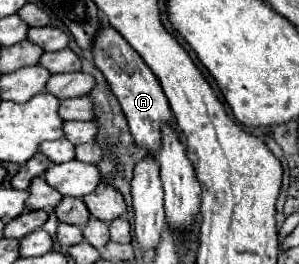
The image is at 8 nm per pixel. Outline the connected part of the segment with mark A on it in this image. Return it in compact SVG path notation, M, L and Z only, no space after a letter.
M109 24L103 26L103 32L99 32L99 40L95 40L93 58L95 58L95 66L103 72L103 76L107 78L113 94L117 96L117 100L123 108L123 114L127 118L133 142L139 148L145 148L147 154L157 156L159 148L161 148L161 128L163 128L163 124L177 128L173 112L169 108L165 92L161 90L161 84L159 84L157 76L141 60L141 56L129 46L129 42Z

